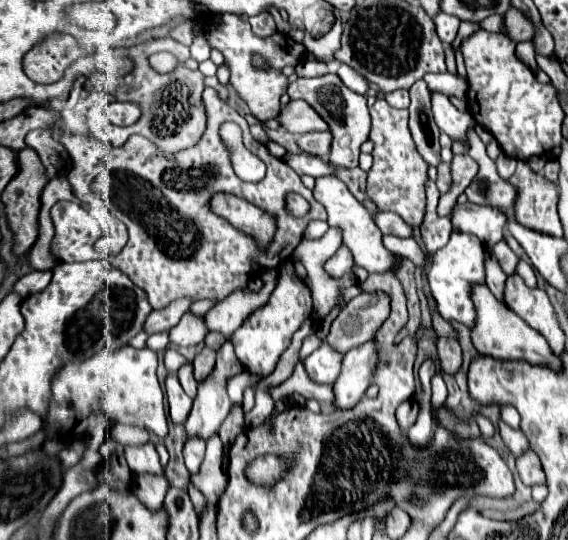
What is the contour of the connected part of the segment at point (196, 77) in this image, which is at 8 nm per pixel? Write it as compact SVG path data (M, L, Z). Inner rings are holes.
M159 38L159 40L151 40L145 44L133 46L133 48L119 50L119 54L123 58L137 58L137 66L127 74L127 78L117 78L115 98L127 100L127 96L129 96L129 102L137 104L141 108L141 118L137 120L137 124L121 130L117 146L123 146L127 142L127 138L133 134L143 134L145 138L149 138L163 154L177 154L179 150L187 150L187 148L195 146L195 142L201 140L203 130L207 128L207 114L203 110L203 100L201 100L201 92L205 88L205 84L203 84L205 76L201 72L189 70L185 66L185 60L189 58L189 48L175 42L173 38ZM163 50L173 52L177 56L177 60L181 62L169 74L159 74L149 64L149 56L155 52L163 52Z

